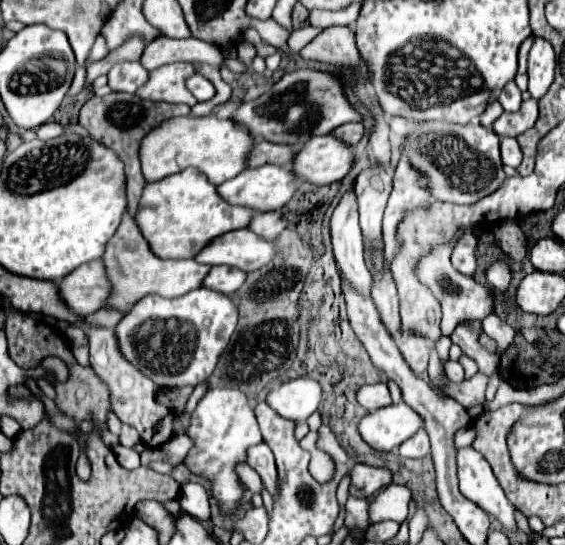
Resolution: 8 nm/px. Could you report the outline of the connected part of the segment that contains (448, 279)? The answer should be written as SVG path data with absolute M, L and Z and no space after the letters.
M458 228L458 232L454 234L454 238L446 244L438 244L438 246L432 246L432 250L420 258L420 262L416 264L416 276L418 280L432 290L434 298L442 304L442 322L440 322L440 330L442 334L452 334L454 328L462 322L462 320L482 320L486 318L490 312L492 312L492 298L490 298L490 292L480 286L474 278L468 278L464 274L460 274L452 262L450 262L450 256L452 256L452 250L454 250L454 244L456 240L464 234L464 228Z

